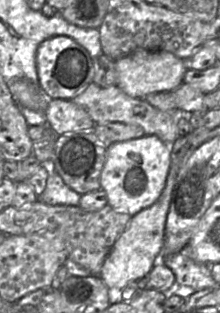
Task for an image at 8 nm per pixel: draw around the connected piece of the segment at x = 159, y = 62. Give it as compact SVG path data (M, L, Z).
M136 50L115 61L117 71L116 86L133 98L145 98L156 92L174 91L183 83L187 70L184 61L168 51Z

